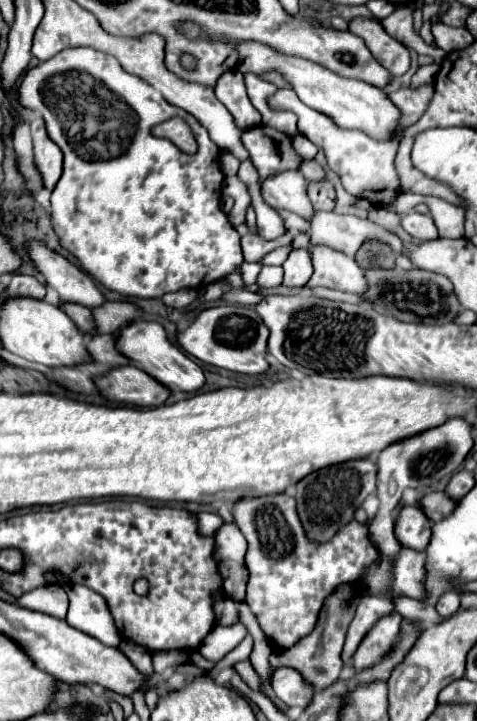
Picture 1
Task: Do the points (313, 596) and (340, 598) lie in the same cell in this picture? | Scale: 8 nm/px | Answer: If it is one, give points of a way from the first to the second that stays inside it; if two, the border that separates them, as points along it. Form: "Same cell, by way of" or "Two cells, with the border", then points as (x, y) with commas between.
Two cells, with the border (274, 650), (288, 649), (295, 645), (299, 639), (308, 635), (315, 628), (324, 600), (339, 585), (349, 584), (361, 589)

